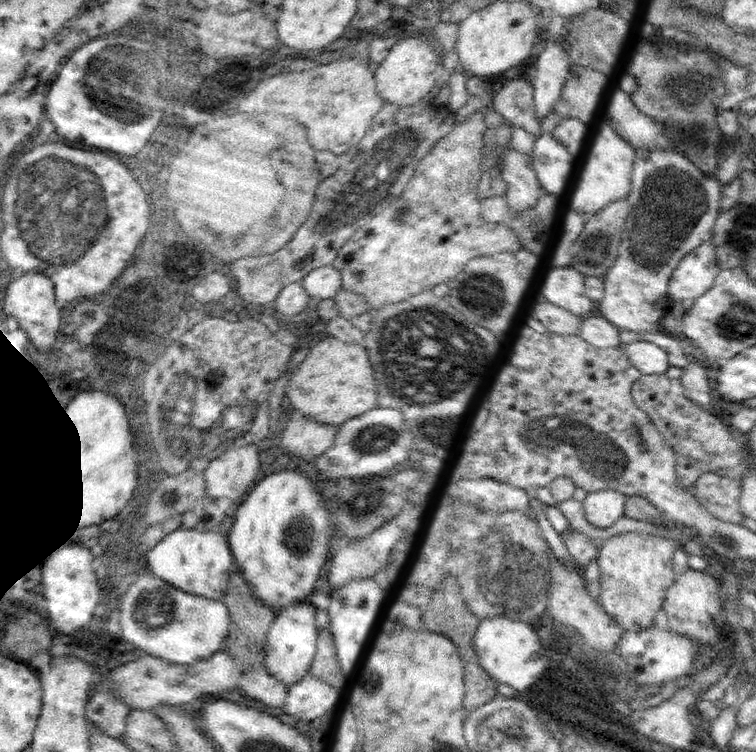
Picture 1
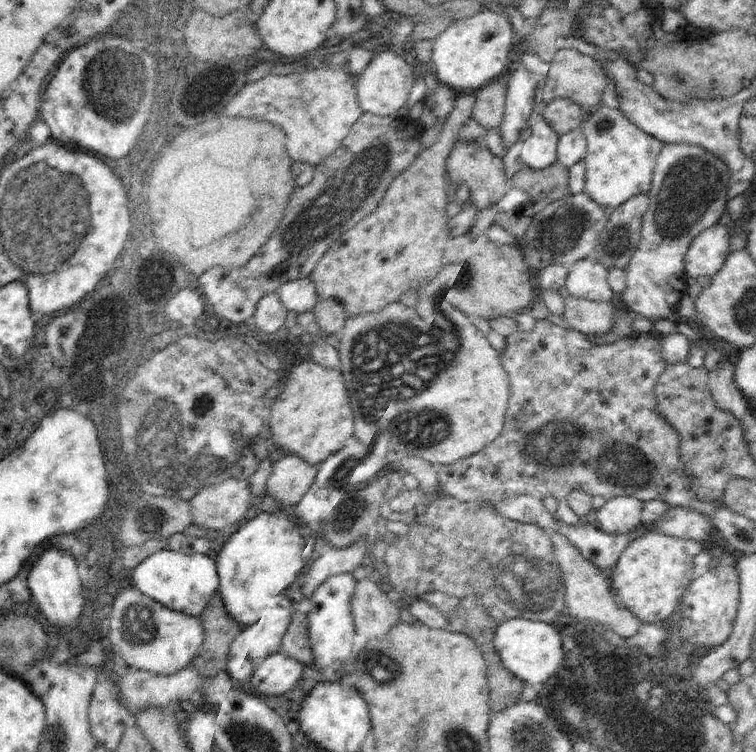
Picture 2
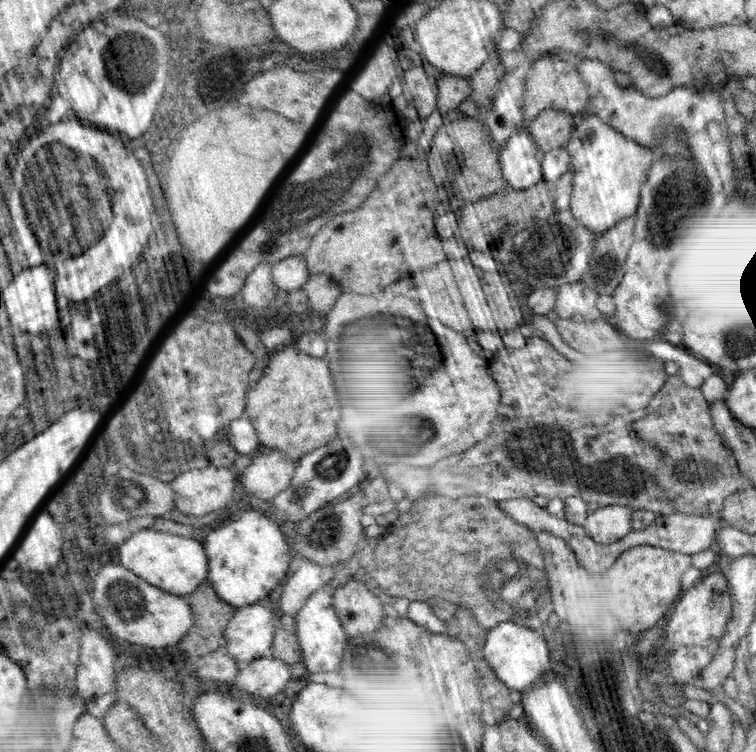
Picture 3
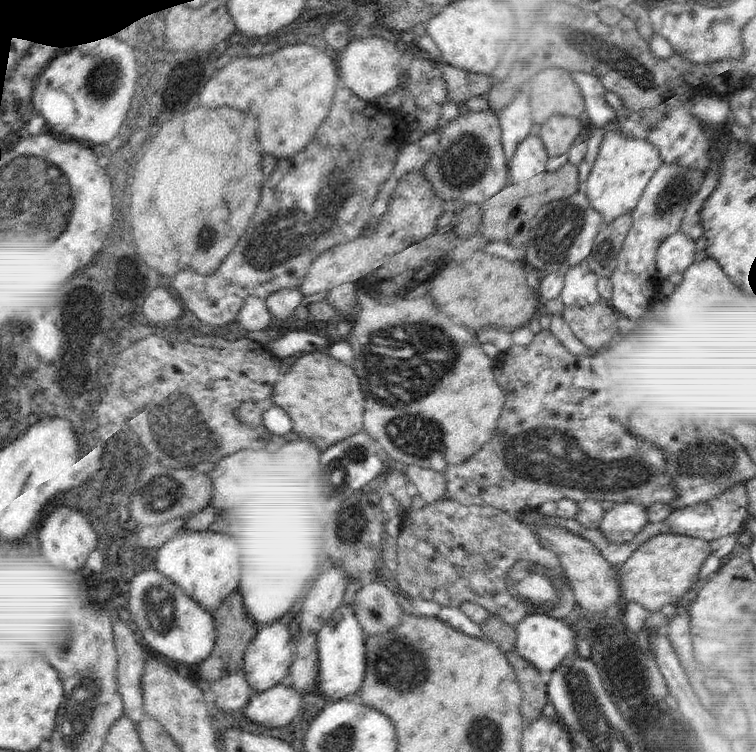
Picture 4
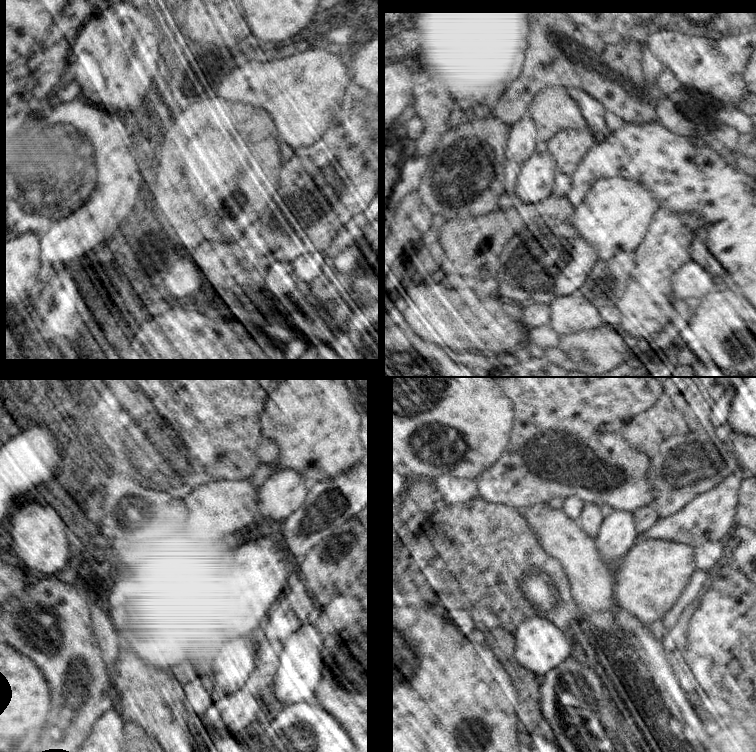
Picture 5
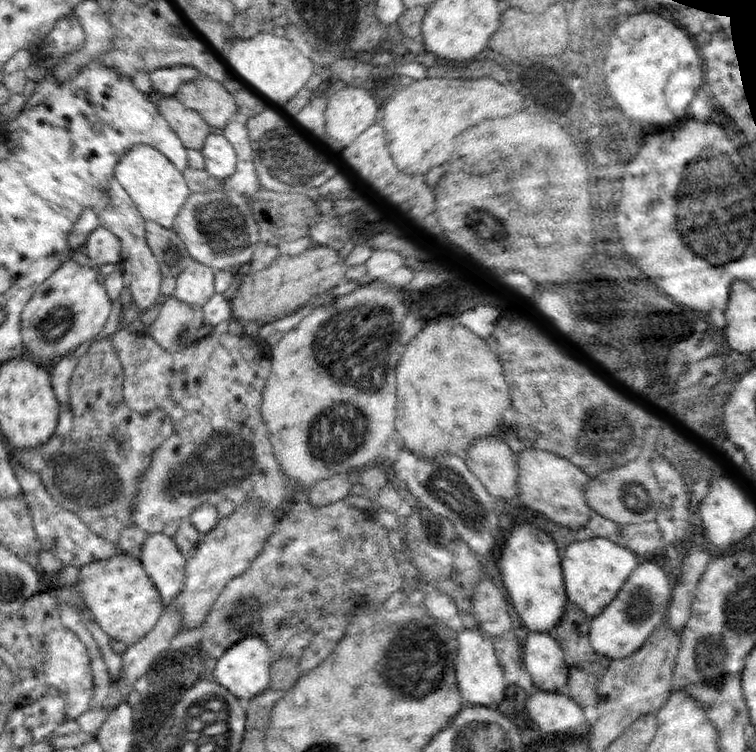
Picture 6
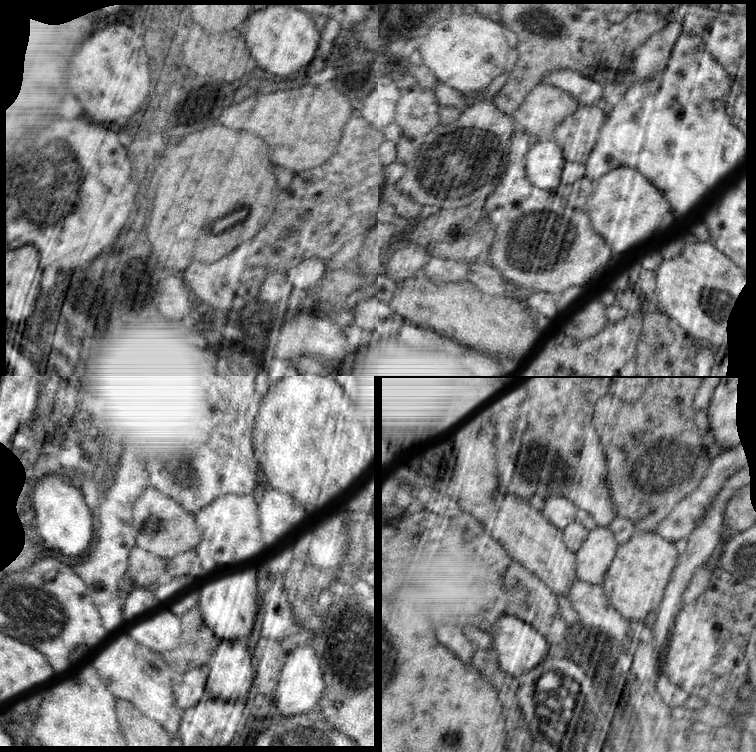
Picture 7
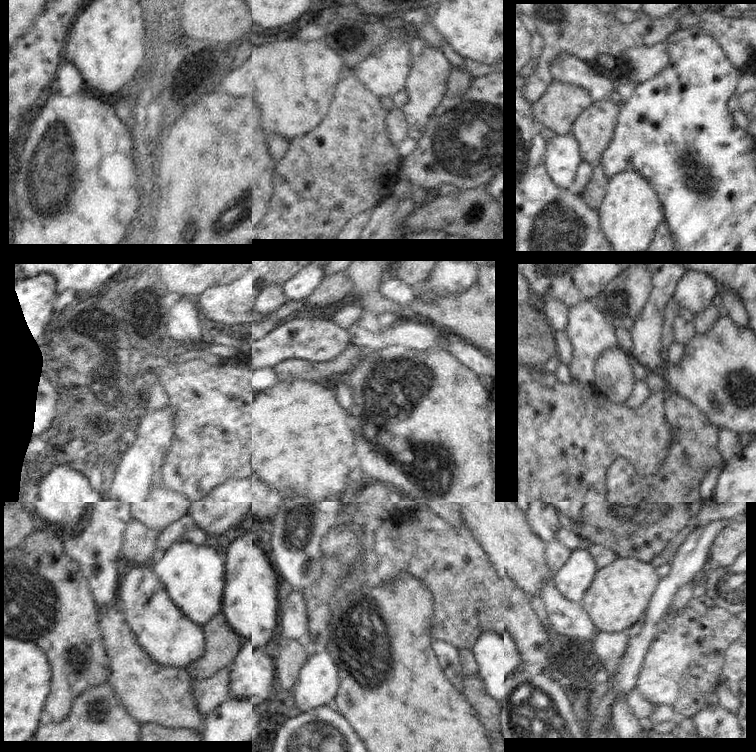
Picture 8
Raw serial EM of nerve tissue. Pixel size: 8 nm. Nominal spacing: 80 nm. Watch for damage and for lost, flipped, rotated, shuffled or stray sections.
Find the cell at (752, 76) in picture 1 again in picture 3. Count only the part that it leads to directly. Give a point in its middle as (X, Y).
(699, 116)

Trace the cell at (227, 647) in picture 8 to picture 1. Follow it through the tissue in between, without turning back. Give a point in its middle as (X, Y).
(249, 617)

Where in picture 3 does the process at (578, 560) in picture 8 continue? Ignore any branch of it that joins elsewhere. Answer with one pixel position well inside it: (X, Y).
(608, 525)

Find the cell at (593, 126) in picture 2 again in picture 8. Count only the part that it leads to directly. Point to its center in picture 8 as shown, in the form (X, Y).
(632, 208)

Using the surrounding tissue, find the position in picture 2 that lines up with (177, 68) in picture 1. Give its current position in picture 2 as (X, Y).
(169, 68)

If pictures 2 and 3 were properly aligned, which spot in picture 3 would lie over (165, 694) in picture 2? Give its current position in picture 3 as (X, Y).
(159, 665)

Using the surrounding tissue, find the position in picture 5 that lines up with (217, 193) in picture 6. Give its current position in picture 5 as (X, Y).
(539, 221)

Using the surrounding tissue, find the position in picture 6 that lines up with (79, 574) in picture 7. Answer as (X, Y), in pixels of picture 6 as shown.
(715, 556)

